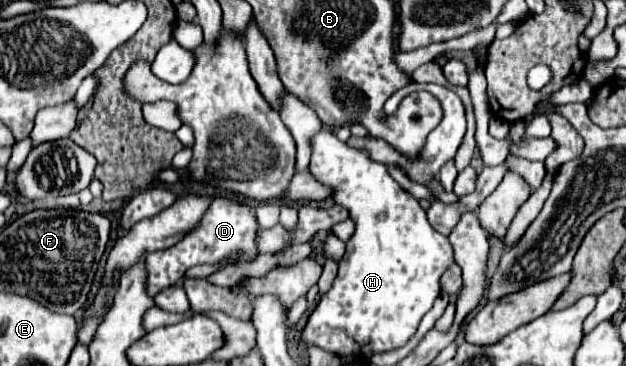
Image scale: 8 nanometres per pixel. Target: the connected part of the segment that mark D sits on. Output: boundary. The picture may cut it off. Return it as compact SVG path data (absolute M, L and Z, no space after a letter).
M218 197L212 201L208 211L202 217L202 223L194 227L190 233L184 235L184 239L178 241L178 245L166 249L166 251L154 251L146 257L146 269L148 269L148 295L154 297L158 291L168 287L170 283L178 283L186 269L202 263L216 263L236 251L244 253L246 261L252 261L256 257L256 217L252 215L250 207L244 203L232 201L228 197Z

